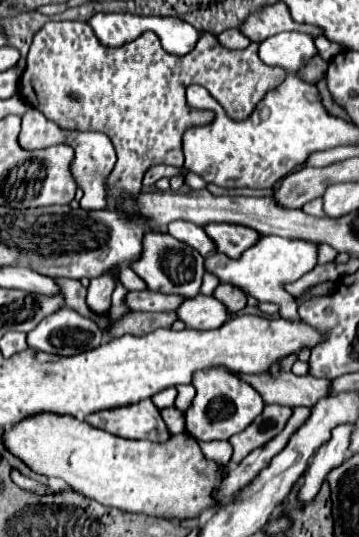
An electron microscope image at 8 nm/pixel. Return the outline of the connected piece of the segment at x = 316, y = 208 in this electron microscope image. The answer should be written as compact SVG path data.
M315 198L315 200L307 202L307 204L303 206L303 212L307 212L309 216L311 216L311 214L313 214L313 216L319 216L319 218L327 216L327 214L323 212L323 200L321 200L321 198Z

